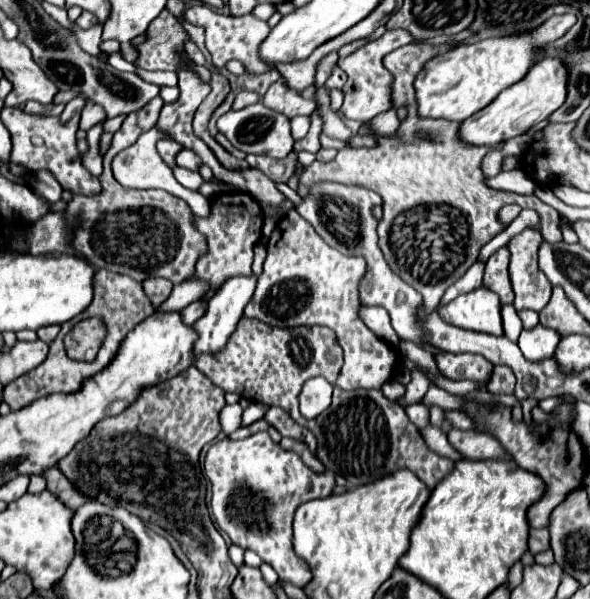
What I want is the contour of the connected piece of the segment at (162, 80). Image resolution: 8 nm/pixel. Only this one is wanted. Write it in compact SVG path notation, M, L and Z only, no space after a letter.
M136 68L136 74L142 78L142 80L148 80L148 82L154 82L158 86L176 86L178 78L176 78L176 72L150 72L150 70L144 70L144 68Z

